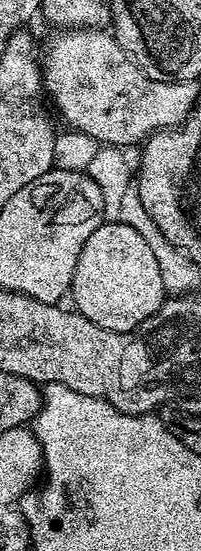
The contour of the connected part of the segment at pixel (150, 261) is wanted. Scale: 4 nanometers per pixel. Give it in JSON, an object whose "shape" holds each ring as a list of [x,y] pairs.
{"shape":[[[106,221],[89,233],[81,249],[69,295],[75,298],[73,307],[80,315],[93,325],[101,325],[101,329],[117,333],[132,331],[141,321],[153,317],[165,298],[157,257],[153,257],[141,233],[124,223]]]}

